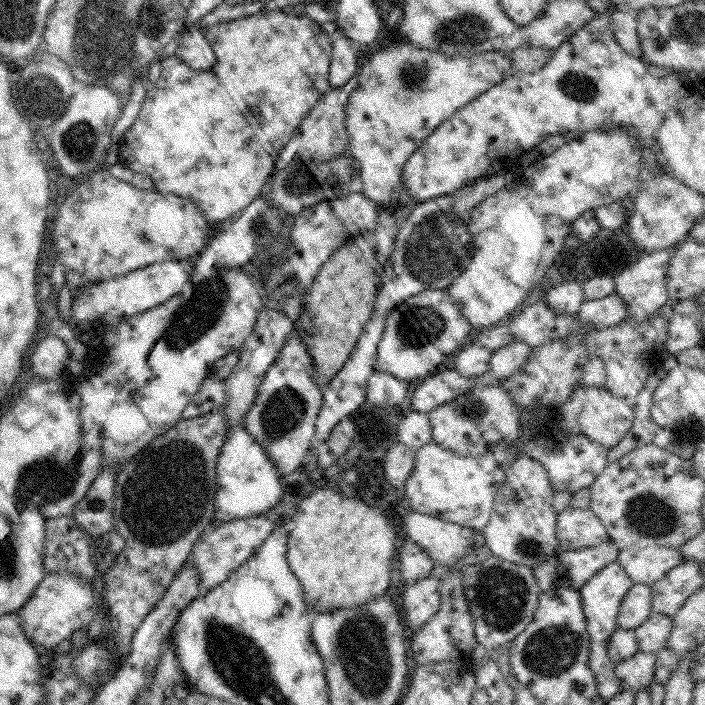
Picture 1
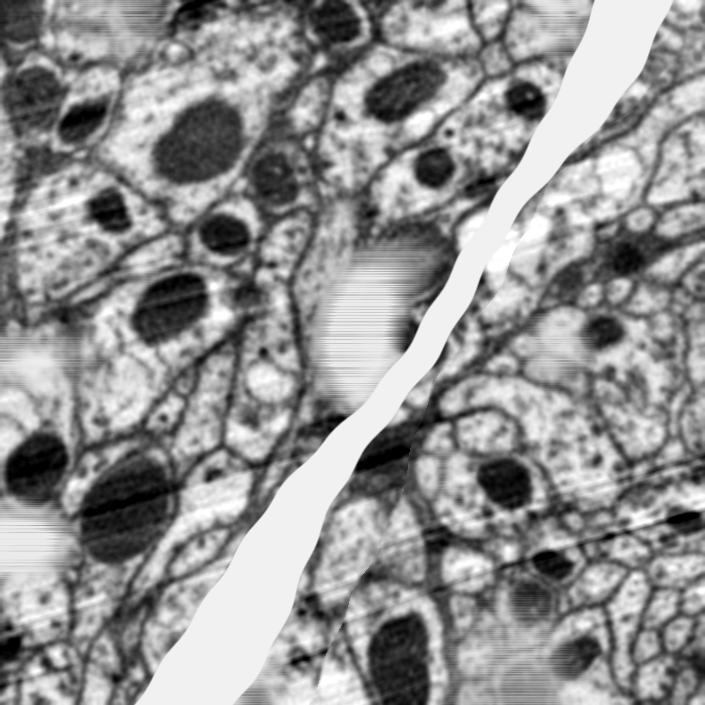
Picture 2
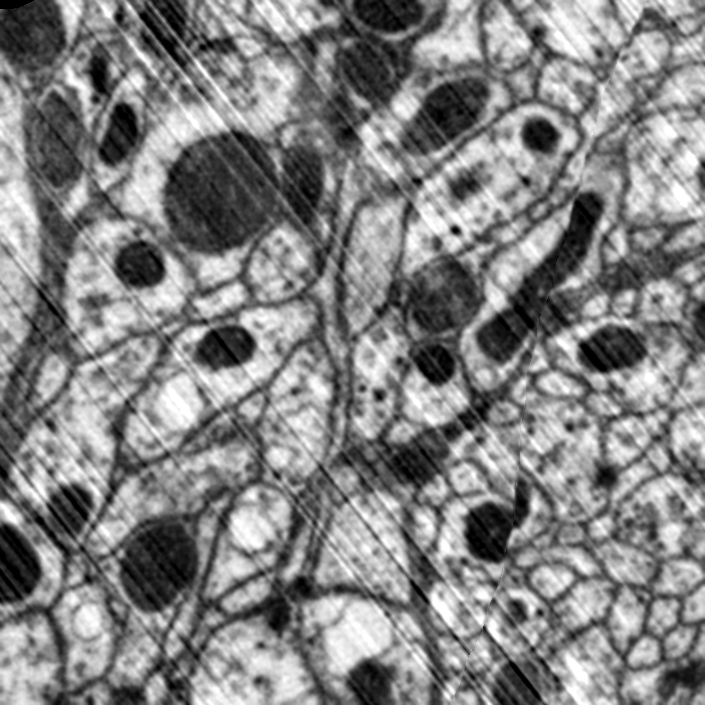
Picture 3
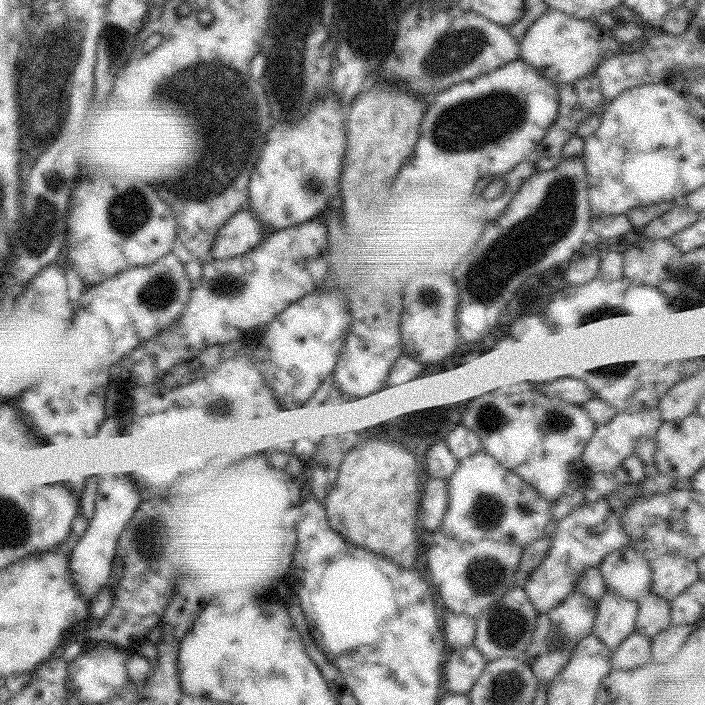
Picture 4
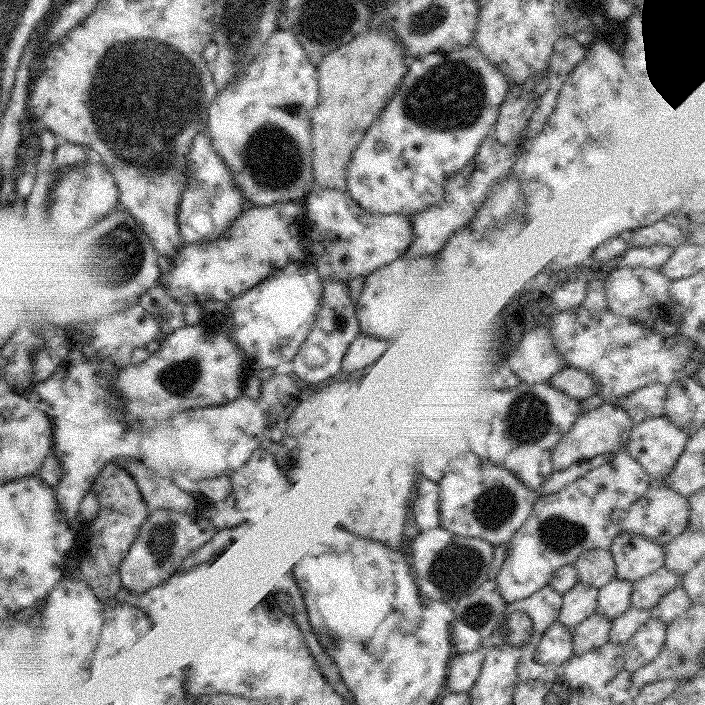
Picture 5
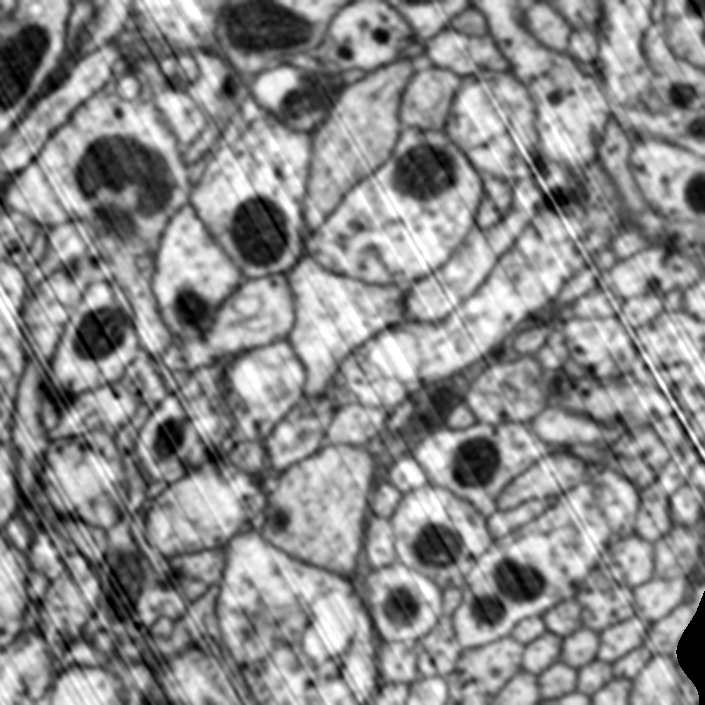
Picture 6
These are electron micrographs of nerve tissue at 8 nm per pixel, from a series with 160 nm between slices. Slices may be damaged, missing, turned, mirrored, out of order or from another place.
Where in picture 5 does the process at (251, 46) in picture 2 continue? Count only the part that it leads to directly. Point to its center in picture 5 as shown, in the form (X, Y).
(131, 83)

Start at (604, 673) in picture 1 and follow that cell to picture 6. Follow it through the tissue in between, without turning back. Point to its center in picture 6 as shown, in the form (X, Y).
(545, 652)

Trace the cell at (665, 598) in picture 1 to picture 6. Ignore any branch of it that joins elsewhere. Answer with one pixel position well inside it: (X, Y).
(630, 635)

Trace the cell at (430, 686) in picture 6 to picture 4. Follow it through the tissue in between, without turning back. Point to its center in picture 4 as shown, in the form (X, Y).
(504, 694)

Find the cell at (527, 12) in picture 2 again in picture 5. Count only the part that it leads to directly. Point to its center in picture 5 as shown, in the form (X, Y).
(519, 32)

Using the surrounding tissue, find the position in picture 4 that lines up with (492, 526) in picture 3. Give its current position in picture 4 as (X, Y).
(488, 497)

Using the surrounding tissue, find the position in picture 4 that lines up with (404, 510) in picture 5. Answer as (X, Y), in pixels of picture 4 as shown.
(421, 514)

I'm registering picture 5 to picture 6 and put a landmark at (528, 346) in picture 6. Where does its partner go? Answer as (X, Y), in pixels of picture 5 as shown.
(568, 297)

